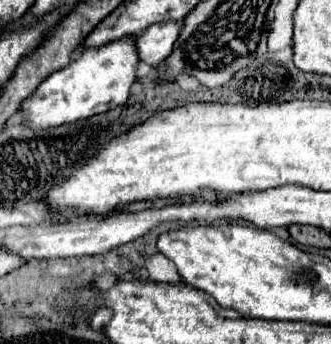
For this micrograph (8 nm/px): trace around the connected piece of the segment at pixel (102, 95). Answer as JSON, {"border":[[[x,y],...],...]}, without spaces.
{"border":[[[133,37],[81,51],[77,57],[73,57],[73,61],[67,67],[51,73],[35,89],[35,95],[23,99],[19,113],[25,117],[25,125],[29,129],[41,131],[47,127],[59,127],[65,123],[75,123],[79,119],[89,119],[93,115],[111,111],[127,101],[129,89],[135,83],[137,63],[139,59]]]}

